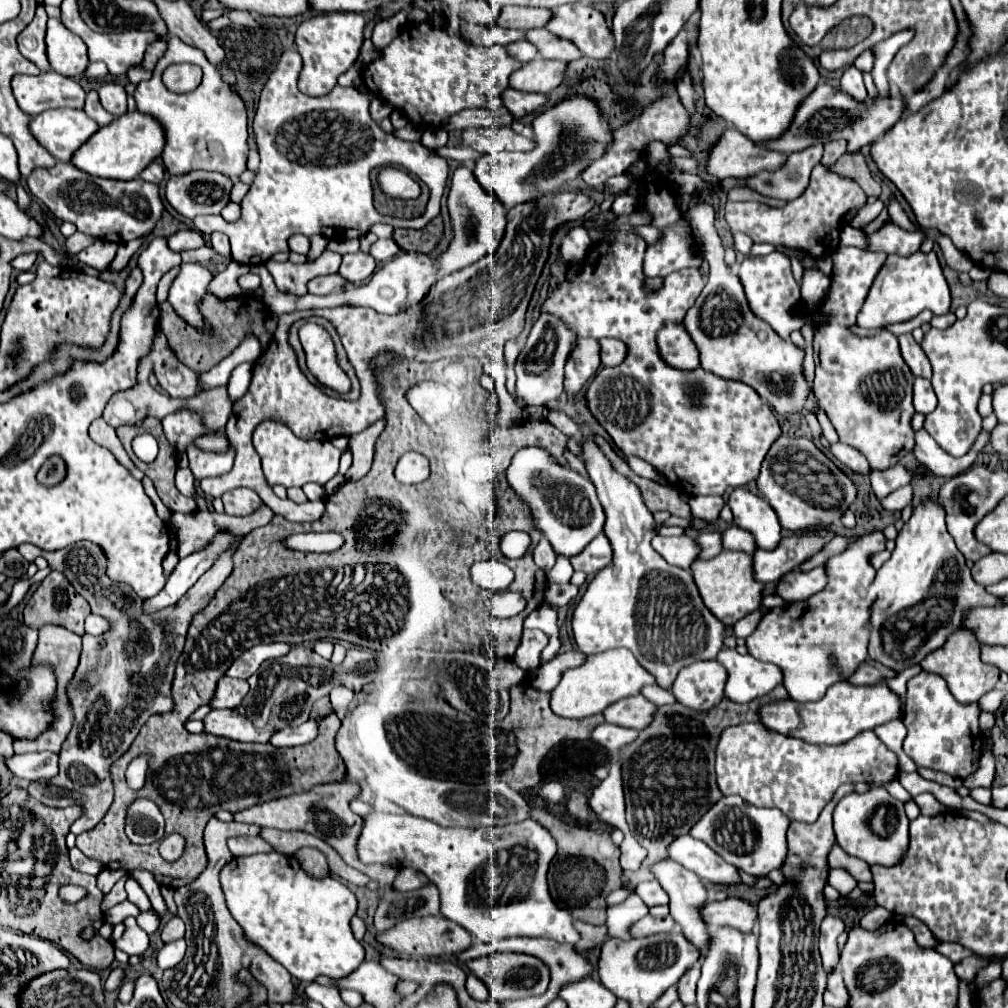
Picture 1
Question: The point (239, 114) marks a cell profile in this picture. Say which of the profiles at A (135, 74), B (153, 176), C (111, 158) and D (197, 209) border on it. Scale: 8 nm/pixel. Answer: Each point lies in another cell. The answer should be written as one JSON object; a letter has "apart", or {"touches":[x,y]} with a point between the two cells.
{"A":{"touches":[146,79]},"B":{"touches":[163,165]},"C":{"touches":[161,126]},"D":{"touches":[204,170]}}

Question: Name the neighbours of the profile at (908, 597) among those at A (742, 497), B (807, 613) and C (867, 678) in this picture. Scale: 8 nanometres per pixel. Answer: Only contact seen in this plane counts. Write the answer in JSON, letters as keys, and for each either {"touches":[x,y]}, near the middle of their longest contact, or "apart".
{"A":"apart","B":{"touches":[870,612]},"C":{"touches":[883,664]}}

